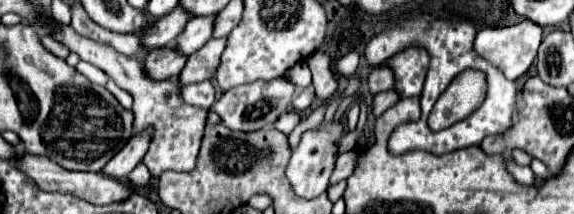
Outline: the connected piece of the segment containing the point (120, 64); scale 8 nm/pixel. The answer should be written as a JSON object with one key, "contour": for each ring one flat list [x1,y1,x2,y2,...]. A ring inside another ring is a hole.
{"contour":[[60,25,60,29,62,33,56,35,58,41,62,41,70,51,78,53,80,59,90,61,102,71,106,71,122,89,126,89,134,97,134,107,132,107,136,117,134,131,142,131,148,125,154,127,154,139,150,143,148,153,144,155,144,165,150,169,150,173,160,175,162,171,168,171,168,169,194,169,202,133,204,133,204,123,206,123,206,109,192,107,185,103,172,79,156,81,150,75,146,77,146,69,142,61,114,53,114,49,78,35,70,25,66,27]]}

